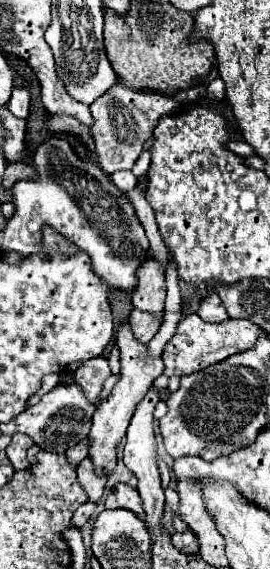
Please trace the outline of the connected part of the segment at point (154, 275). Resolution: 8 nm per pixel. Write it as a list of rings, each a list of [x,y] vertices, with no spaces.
[[[153,253],[139,265],[137,285],[131,291],[133,307],[147,313],[161,313],[165,303],[165,271],[155,261]]]

